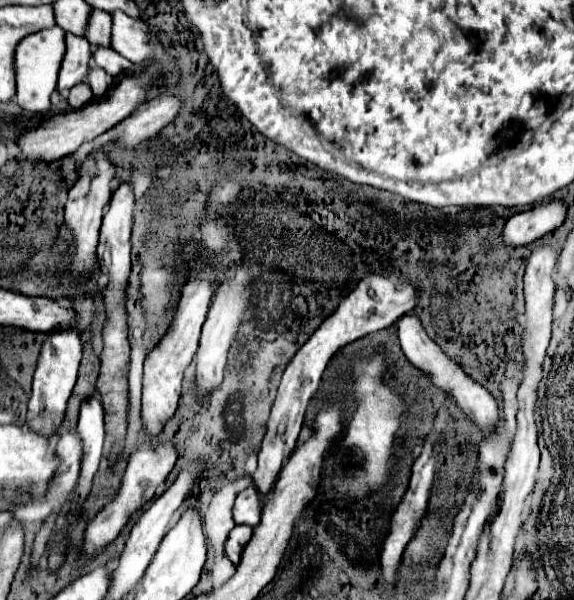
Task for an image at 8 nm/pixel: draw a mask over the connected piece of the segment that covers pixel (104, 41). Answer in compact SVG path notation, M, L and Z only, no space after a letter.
M93 9L85 37L93 45L111 47L111 15L105 11Z

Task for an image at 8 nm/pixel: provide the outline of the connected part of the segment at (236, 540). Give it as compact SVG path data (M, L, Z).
M235 525L225 541L225 555L233 561L233 565L239 565L241 561L241 553L245 549L245 545L249 543L253 535L253 527L249 525Z

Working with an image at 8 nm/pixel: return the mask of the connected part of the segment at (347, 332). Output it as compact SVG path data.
M389 273L389 275L367 275L339 305L339 309L323 321L323 325L313 333L313 337L297 351L297 355L293 357L293 361L287 365L281 385L279 385L279 393L277 399L273 403L269 421L267 421L267 433L263 437L263 445L259 451L259 467L253 473L253 481L255 487L259 489L261 495L265 495L279 471L283 461L293 453L301 425L303 425L303 413L307 403L311 401L311 397L315 395L321 375L329 363L329 359L335 355L335 351L359 337L365 337L367 333L385 329L389 325L393 325L399 317L403 317L405 313L409 313L419 301L417 289L413 285L409 285L401 275L397 273Z

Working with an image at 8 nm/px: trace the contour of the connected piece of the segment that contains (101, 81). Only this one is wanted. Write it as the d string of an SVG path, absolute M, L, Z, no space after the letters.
M91 69L89 71L89 85L91 85L91 91L93 91L93 95L97 97L97 99L101 99L101 97L105 97L107 95L107 91L109 91L109 87L113 85L113 77L111 75L107 75L107 73L103 73L103 69Z

